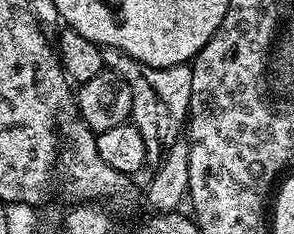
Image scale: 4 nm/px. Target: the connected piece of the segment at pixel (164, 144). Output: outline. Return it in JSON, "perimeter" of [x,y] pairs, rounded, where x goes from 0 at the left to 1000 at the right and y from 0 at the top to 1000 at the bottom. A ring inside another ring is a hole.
{"perimeter":[[[374,197],[354,201],[350,256],[361,286],[388,299],[432,359],[432,376],[446,376],[446,462],[452,466],[446,517],[459,547],[473,547],[473,581],[486,581],[497,697],[544,697],[561,671],[561,645],[619,585],[636,538],[653,278],[571,291],[483,282],[415,214],[395,214]]]}

